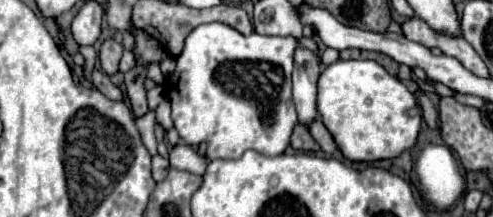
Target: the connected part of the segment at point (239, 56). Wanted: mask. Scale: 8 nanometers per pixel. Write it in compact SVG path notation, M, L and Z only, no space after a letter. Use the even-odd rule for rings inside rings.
M223 23L195 27L185 39L175 71L163 83L179 137L188 145L207 143L207 161L237 159L247 149L281 155L299 123L291 99L295 47L295 39L265 37L255 31L241 35Z

